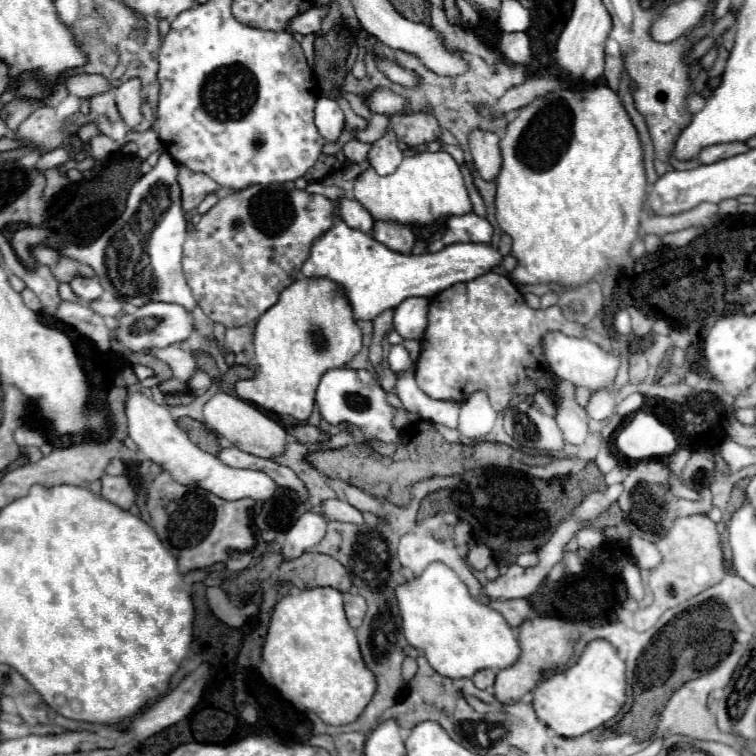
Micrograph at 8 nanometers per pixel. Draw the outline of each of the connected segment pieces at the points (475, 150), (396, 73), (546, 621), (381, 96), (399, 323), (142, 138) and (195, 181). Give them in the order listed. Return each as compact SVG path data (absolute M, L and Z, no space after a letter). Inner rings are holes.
M473 129L469 135L469 149L479 175L485 181L493 181L501 171L499 137L487 129Z
M375 55L377 57L377 65L379 69L393 81L393 83L399 83L403 87L413 87L419 83L419 77L407 69L401 69L395 61L387 59L387 57L381 57L381 55Z
M555 617L525 619L525 623L521 623L519 633L517 633L517 639L521 643L521 655L517 663L497 673L495 687L493 687L497 701L517 703L525 693L529 693L539 683L539 679L543 677L543 671L553 671L553 669L563 667L573 653L573 645L577 637L579 637L579 631L571 621L563 621ZM543 657L545 657L545 669L543 669Z
M387 89L373 91L365 103L373 113L381 113L381 115L387 115L387 117L391 117L395 113L403 113L405 105L407 105L401 95L387 91Z
M409 297L395 307L393 327L403 339L421 339L427 327L427 297Z
M149 129L145 133L133 133L131 139L137 143L137 157L141 161L145 161L153 151L161 149L161 141L153 129Z
M179 167L179 185L183 191L183 209L185 211L197 209L197 205L205 199L205 195L219 189L219 185L213 183L213 179L209 179L207 175L189 171L187 167Z

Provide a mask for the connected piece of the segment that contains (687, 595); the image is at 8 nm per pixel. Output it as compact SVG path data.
M687 515L675 519L673 527L661 537L655 547L661 547L663 561L649 571L649 587L653 591L655 603L669 609L677 607L701 591L717 585L725 575L721 537L717 531L717 523L707 515Z

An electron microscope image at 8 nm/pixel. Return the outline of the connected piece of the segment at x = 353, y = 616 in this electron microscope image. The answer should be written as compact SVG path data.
M345 593L345 613L347 613L347 621L353 629L361 627L365 611L367 611L367 603L365 599L361 599L361 595L353 595L353 593Z

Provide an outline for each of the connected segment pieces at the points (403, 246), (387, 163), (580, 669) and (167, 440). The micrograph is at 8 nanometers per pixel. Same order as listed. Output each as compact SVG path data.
M375 221L371 235L397 253L411 253L413 245L415 245L413 231L409 227L401 227L401 223Z
M389 131L383 139L373 143L367 159L369 159L369 163L375 167L375 171L379 175L393 173L399 167L401 159L403 159L403 151L399 147L399 141L397 141L395 133Z
M591 639L575 665L541 679L533 691L533 707L537 717L563 737L579 737L591 729L601 727L619 713L623 703L625 663L617 655L615 647L605 639Z
M131 391L127 393L125 401L125 415L127 415L127 425L129 425L129 437L137 445L137 449L157 465L161 465L171 477L181 483L181 485L197 485L205 491L211 491L213 495L235 501L235 499L255 499L255 501L267 501L273 497L275 489L269 477L261 479L261 471L245 471L245 469L235 469L225 463L221 463L215 455L201 451L185 431L181 431L171 417L169 409L165 405L157 405L151 397L147 397L143 391Z

